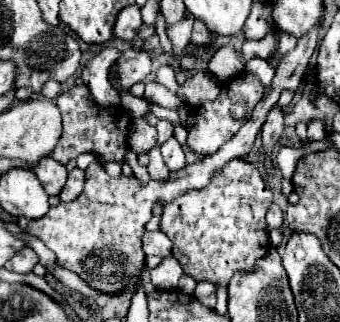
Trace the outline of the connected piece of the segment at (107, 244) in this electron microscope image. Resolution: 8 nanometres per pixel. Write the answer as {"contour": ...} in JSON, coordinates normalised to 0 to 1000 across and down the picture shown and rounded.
{"contour":[[[903,99],[897,112],[885,112],[874,124],[874,149],[862,161],[850,161],[815,211],[815,230],[809,230],[803,261],[797,261],[803,286],[791,286],[756,323],[738,373],[721,379],[709,410],[697,410],[632,478],[615,478],[615,484],[579,497],[574,509],[556,509],[556,516],[509,534],[491,559],[438,559],[432,571],[415,571],[397,547],[368,547],[368,540],[356,540],[350,553],[326,553],[303,528],[303,516],[279,503],[250,528],[250,553],[256,553],[250,584],[226,621],[150,646],[115,683],[56,677],[56,689],[50,689],[56,708],[68,720],[126,745],[126,758],[168,789],[168,814],[185,832],[226,845],[262,888],[274,888],[297,907],[344,913],[368,888],[403,882],[409,851],[426,832],[426,789],[415,776],[415,733],[426,720],[421,714],[426,696],[450,677],[450,640],[462,627],[491,634],[497,621],[515,621],[521,609],[532,609],[556,590],[603,584],[615,571],[615,559],[626,559],[626,547],[638,534],[650,534],[650,522],[674,497],[721,491],[738,472],[750,422],[768,404],[785,348],[815,323],[826,280],[832,273],[868,280],[879,267],[879,255],[897,230],[897,211],[909,199],[909,180],[932,149],[932,118],[938,118],[932,99]]]}

